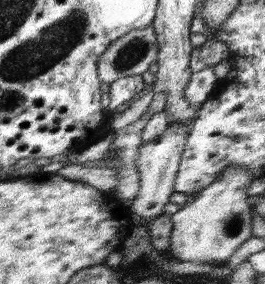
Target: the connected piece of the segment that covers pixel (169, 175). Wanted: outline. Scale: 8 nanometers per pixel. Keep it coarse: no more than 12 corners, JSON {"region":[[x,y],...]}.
{"region":[[176,122],[142,143],[139,191],[129,209],[165,213],[176,188],[188,127]]}

